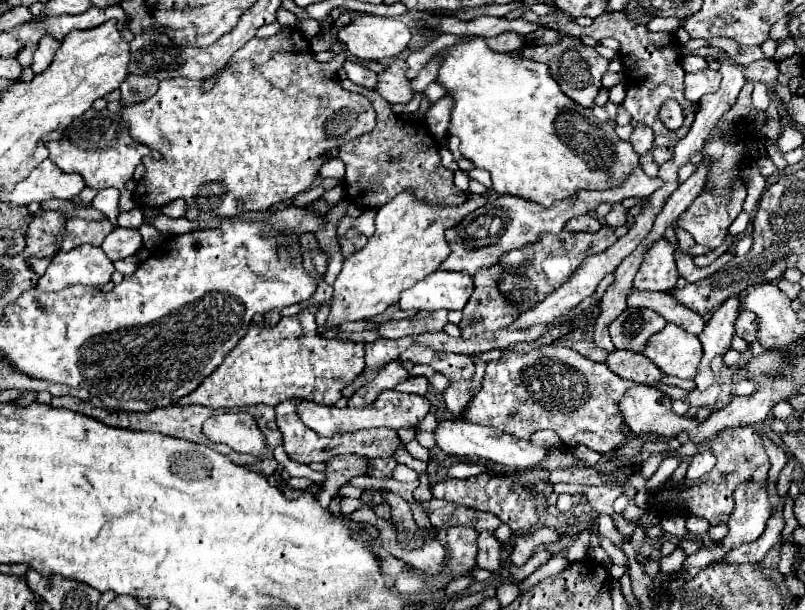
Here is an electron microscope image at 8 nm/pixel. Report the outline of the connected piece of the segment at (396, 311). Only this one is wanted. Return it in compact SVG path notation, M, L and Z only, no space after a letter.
M396 304L394 306L390 306L386 312L382 312L380 316L376 316L376 318L372 318L374 322L388 322L388 320L402 320L402 318L410 318L412 316L412 312L402 312Z

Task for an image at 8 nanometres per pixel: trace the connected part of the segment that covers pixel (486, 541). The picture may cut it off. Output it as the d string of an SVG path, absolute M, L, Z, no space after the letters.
M482 532L478 538L478 558L476 558L478 568L484 568L484 570L492 572L494 576L500 576L500 572L502 572L500 552L502 552L502 546L494 538L494 534Z

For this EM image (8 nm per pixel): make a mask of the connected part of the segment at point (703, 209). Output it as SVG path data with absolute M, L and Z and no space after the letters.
M734 180L732 192L728 194L728 198L722 198L718 194L714 194L714 190L704 190L694 202L692 206L678 218L678 226L688 230L692 234L692 238L696 240L696 244L704 244L706 248L718 248L722 244L722 240L728 234L730 224L734 222L734 218L742 212L742 204L746 198L746 188L742 184L742 180Z

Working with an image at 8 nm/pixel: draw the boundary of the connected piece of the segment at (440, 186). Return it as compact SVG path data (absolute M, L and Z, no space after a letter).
M348 78L342 82L342 86L350 92L364 94L372 100L372 106L378 114L376 128L370 134L362 134L360 138L344 144L340 148L338 158L346 164L346 198L366 208L384 206L390 202L396 194L404 190L414 190L416 196L428 200L430 204L462 204L466 200L466 194L454 186L454 172L444 168L440 164L438 154L438 142L428 134L426 126L420 120L408 120L400 118L390 110L390 104L384 102L384 98L376 90L366 90Z

